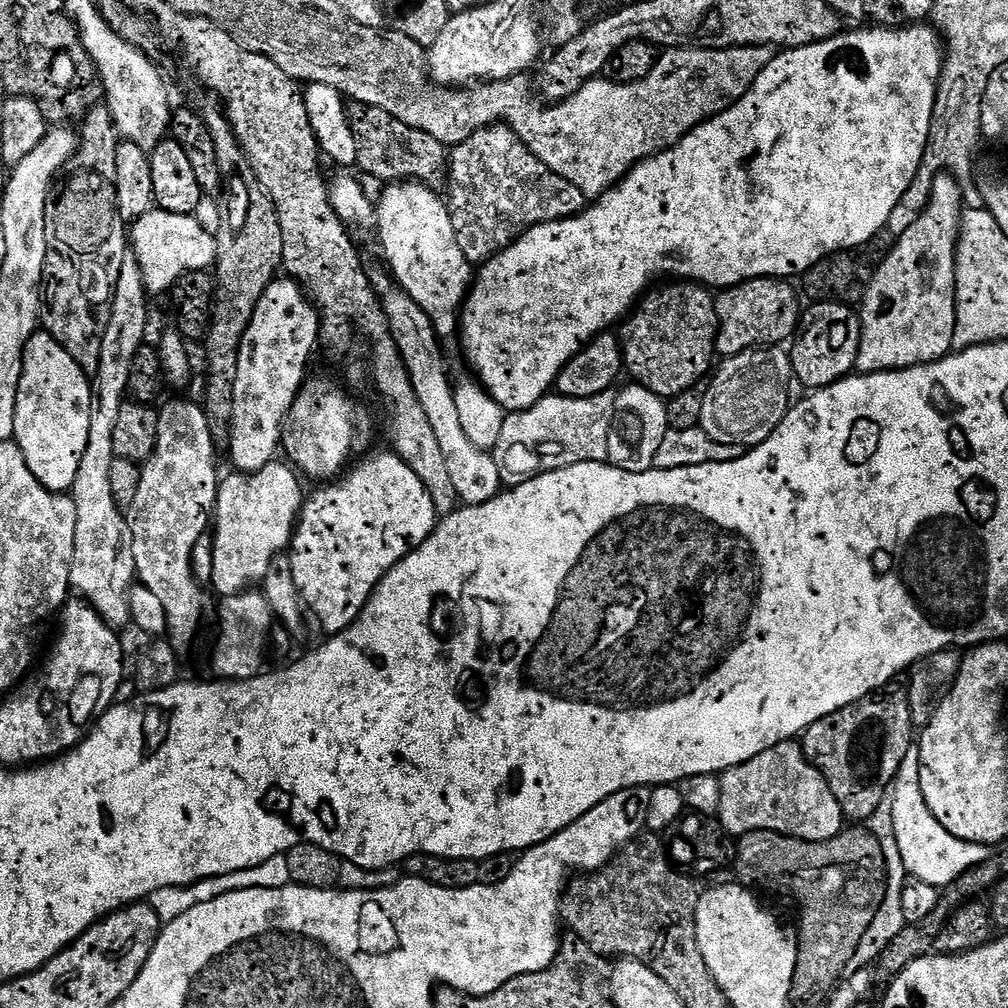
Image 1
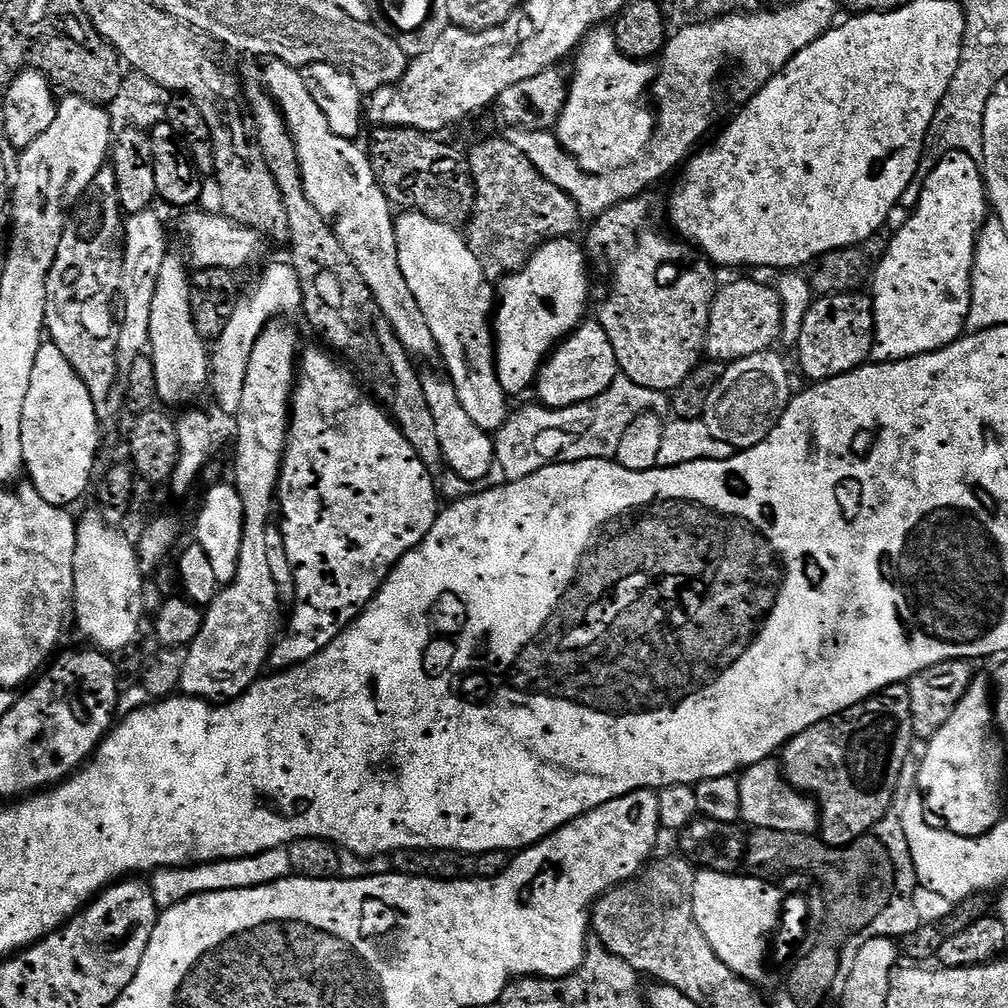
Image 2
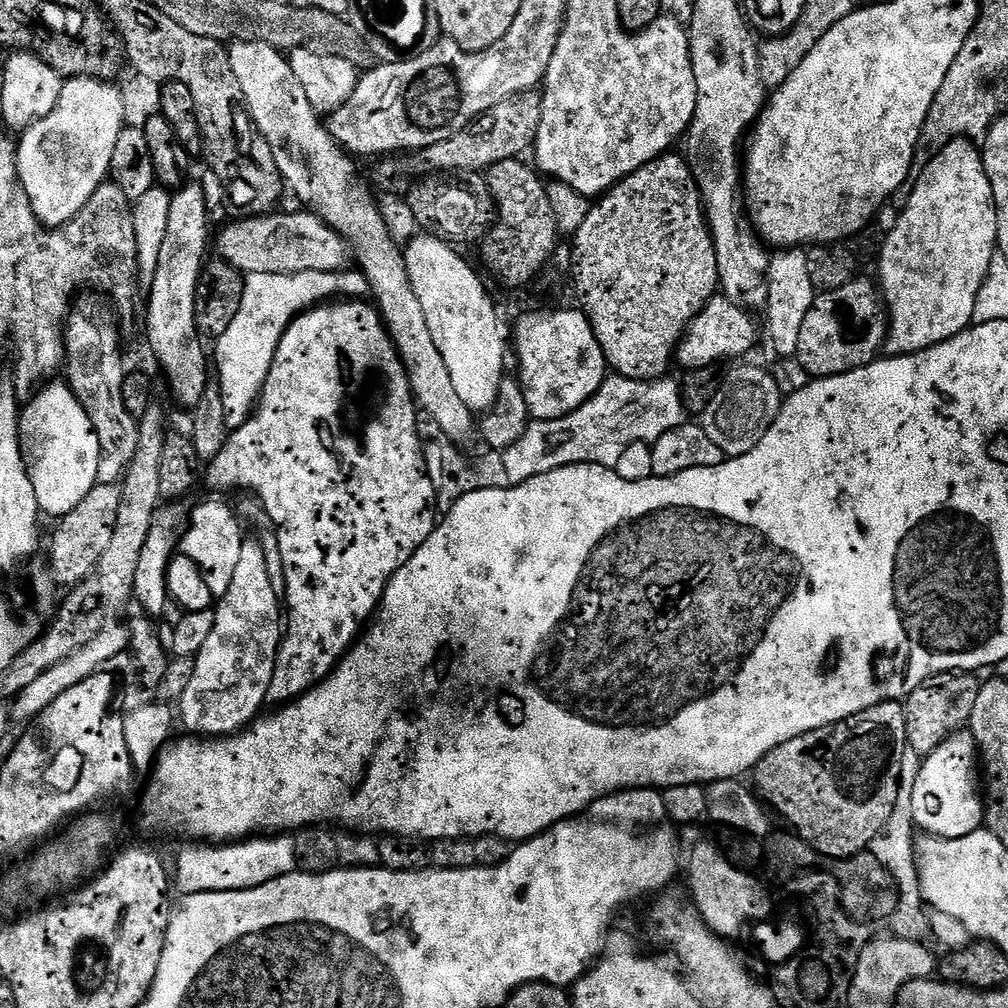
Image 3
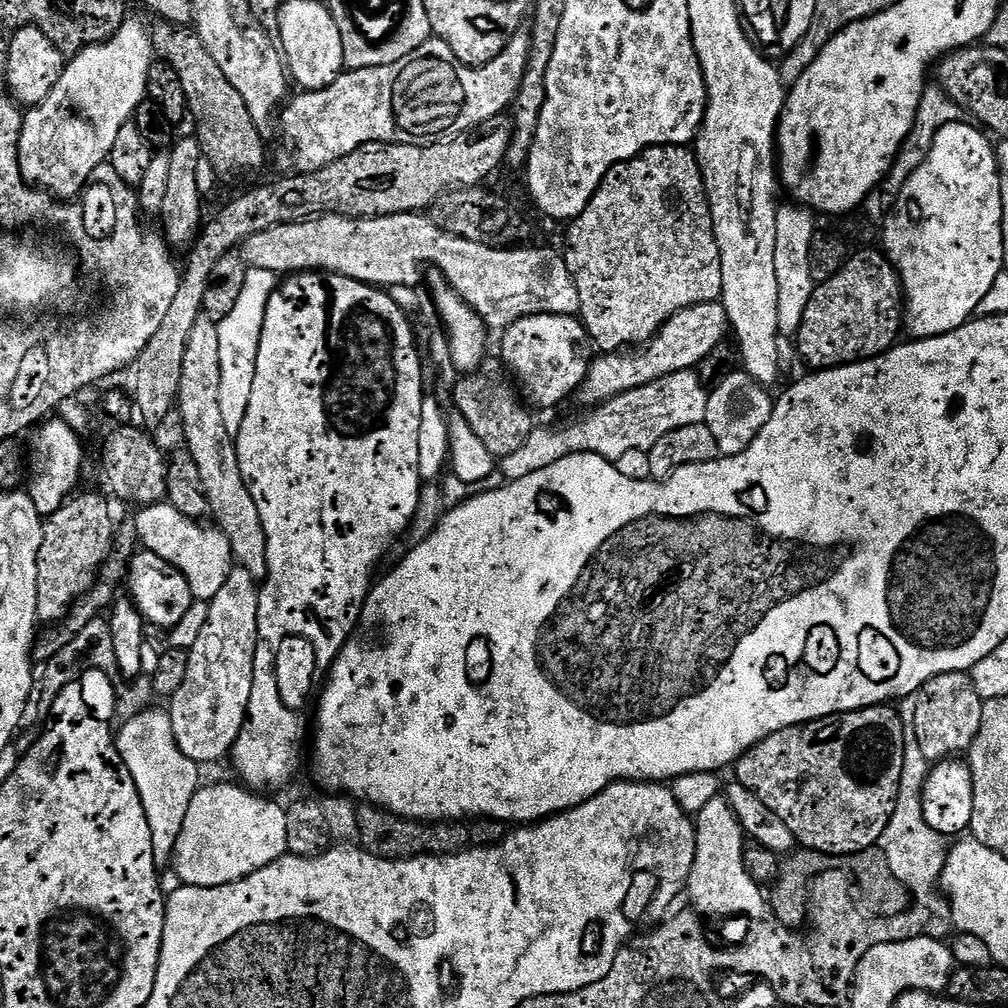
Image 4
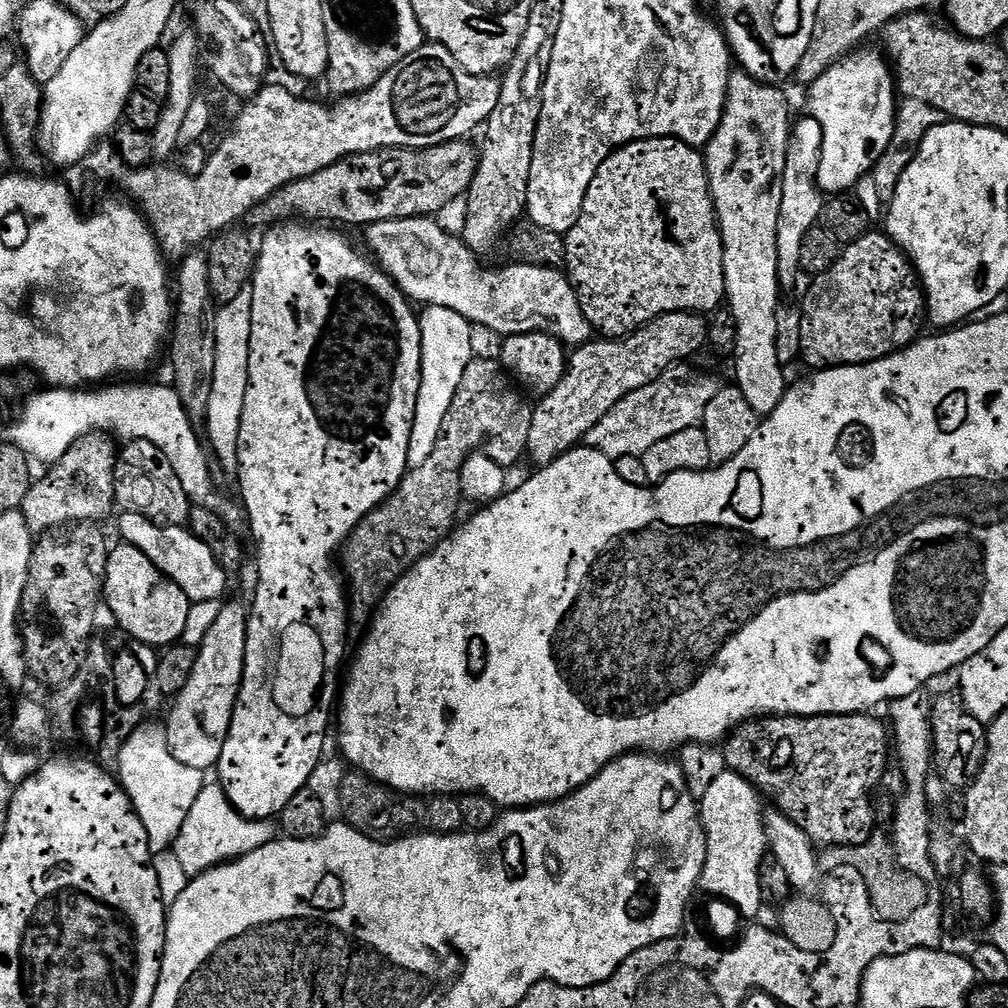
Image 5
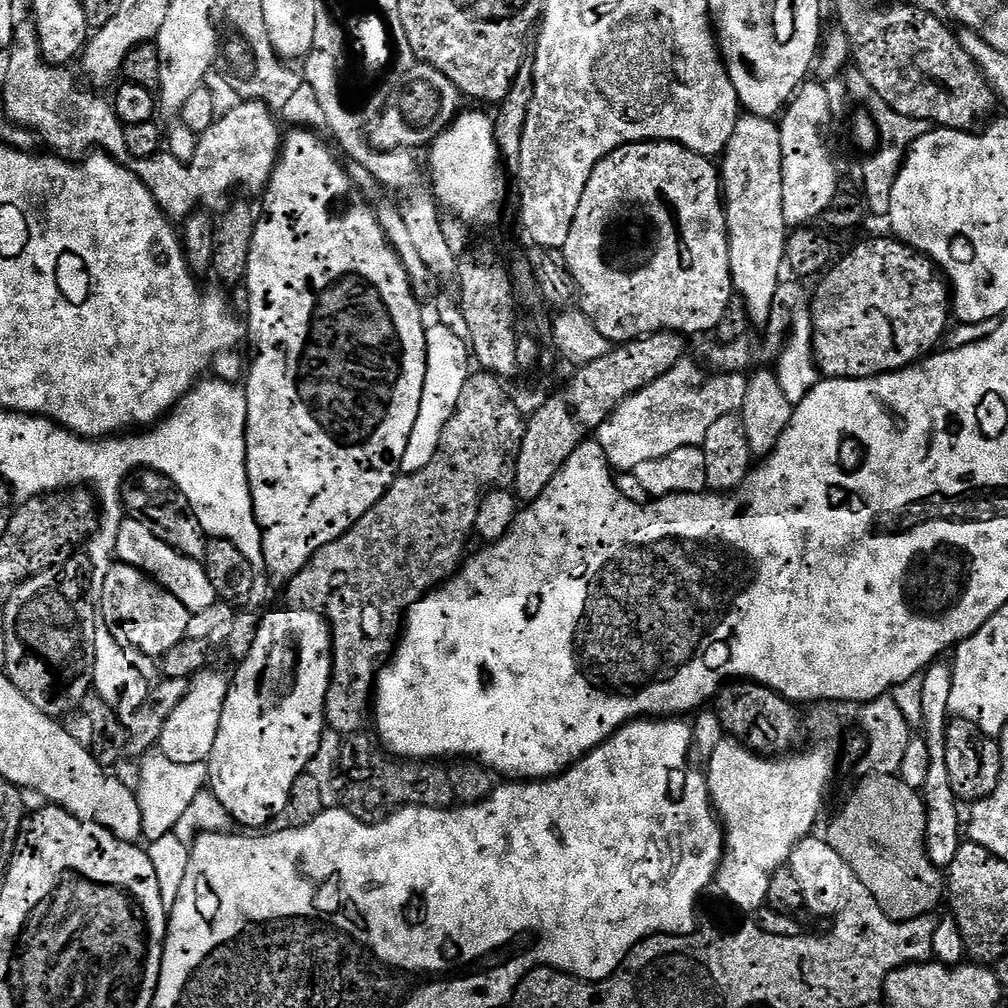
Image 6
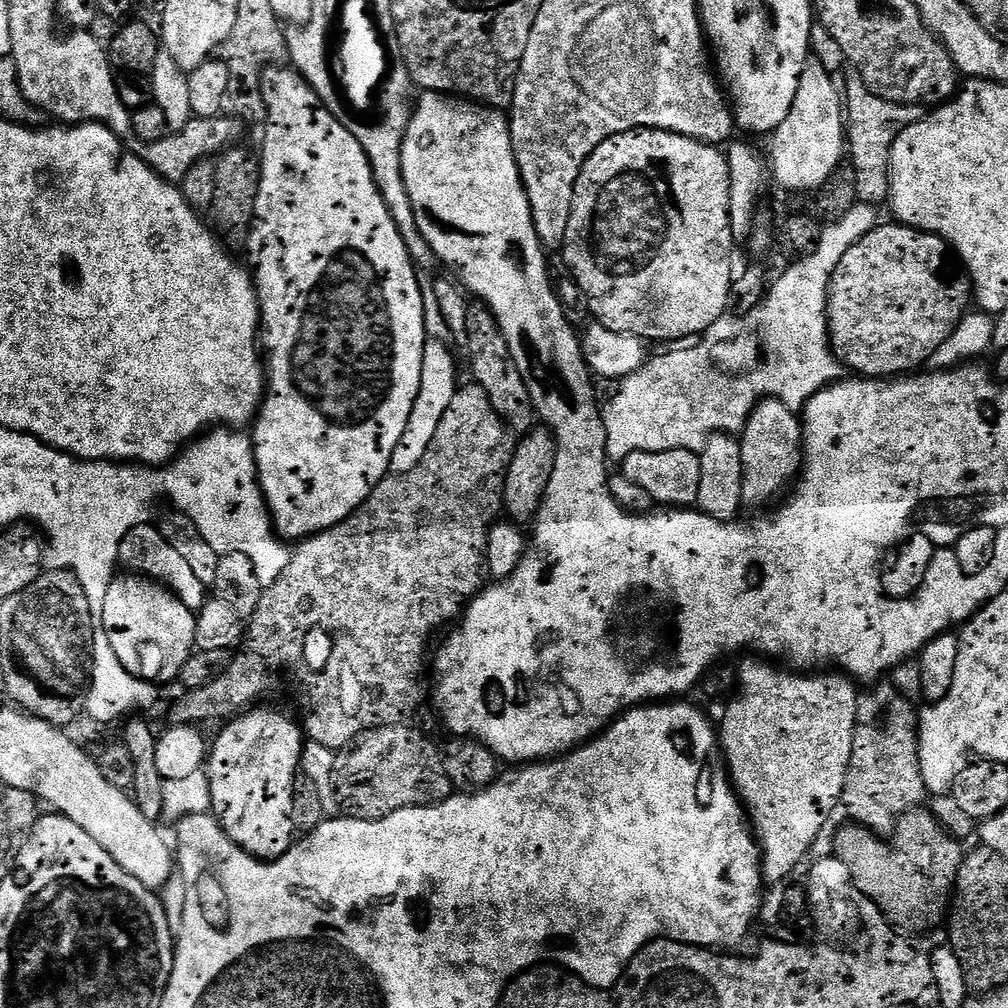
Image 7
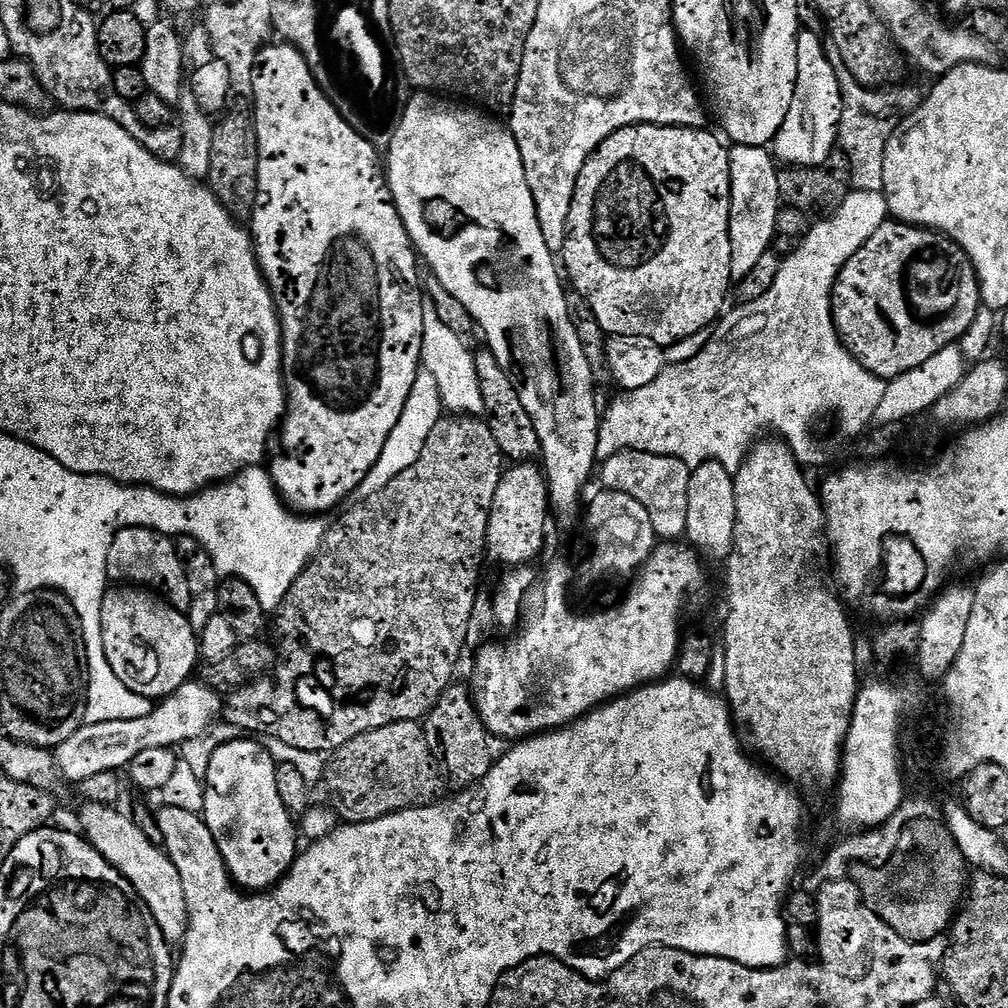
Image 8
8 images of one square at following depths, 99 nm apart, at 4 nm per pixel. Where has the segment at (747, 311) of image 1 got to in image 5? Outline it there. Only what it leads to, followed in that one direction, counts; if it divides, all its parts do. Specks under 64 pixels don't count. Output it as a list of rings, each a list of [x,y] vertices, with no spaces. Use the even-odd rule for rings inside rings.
[[[666,312],[663,316],[659,316],[658,319],[652,320],[643,328],[637,328],[631,336],[625,336],[623,338],[596,338],[587,344],[579,345],[575,349],[574,354],[571,353],[567,357],[567,371],[564,373],[564,377],[558,382],[558,386],[554,387],[554,390],[550,394],[546,394],[544,399],[541,399],[539,403],[532,408],[532,421],[530,422],[530,438],[528,439],[528,451],[526,453],[527,459],[533,460],[533,465],[543,466],[545,464],[552,464],[559,456],[565,456],[566,453],[572,448],[577,447],[587,437],[590,430],[594,430],[594,426],[598,426],[598,422],[602,422],[604,415],[610,410],[614,410],[614,406],[618,402],[622,402],[622,398],[626,398],[630,394],[634,394],[634,390],[642,390],[642,386],[650,386],[663,372],[668,371],[669,368],[679,365],[681,362],[688,362],[695,352],[705,351],[708,343],[708,320],[703,315],[695,312]]]

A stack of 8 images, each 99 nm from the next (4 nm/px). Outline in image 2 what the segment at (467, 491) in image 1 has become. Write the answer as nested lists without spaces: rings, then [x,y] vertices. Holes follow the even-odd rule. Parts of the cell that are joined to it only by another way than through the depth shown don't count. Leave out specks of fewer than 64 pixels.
[[[421,375],[422,390],[426,394],[426,406],[430,406],[430,414],[434,417],[434,430],[438,430],[438,446],[442,446],[442,454],[447,471],[452,471],[460,480],[484,480],[491,474],[496,464],[496,445],[493,437],[487,432],[478,430],[478,425],[462,410],[462,402],[458,402],[458,394],[454,390],[447,375]]]

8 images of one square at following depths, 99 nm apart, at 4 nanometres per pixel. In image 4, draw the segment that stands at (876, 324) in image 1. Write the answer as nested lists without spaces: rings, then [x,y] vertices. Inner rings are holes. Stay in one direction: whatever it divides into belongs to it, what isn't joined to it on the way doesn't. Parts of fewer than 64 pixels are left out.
[[[972,122],[942,126],[930,146],[930,154],[926,154],[926,162],[910,174],[906,186],[902,186],[894,198],[896,205],[888,221],[882,224],[882,251],[900,275],[900,287],[904,290],[902,324],[911,339],[925,340],[950,334],[967,324],[976,316],[978,302],[982,302],[990,286],[994,286],[994,278],[1005,271],[1000,167],[993,141],[987,138]]]

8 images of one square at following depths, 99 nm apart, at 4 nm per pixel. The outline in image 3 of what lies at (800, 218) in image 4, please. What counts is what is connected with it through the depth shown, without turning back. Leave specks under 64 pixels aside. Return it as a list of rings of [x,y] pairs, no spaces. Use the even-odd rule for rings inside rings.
[[[793,246],[777,251],[768,267],[768,301],[762,305],[762,313],[768,319],[766,340],[780,356],[795,357],[798,338],[802,334],[802,322],[810,314],[810,306],[816,301],[818,289],[810,282],[808,254],[803,247]]]

